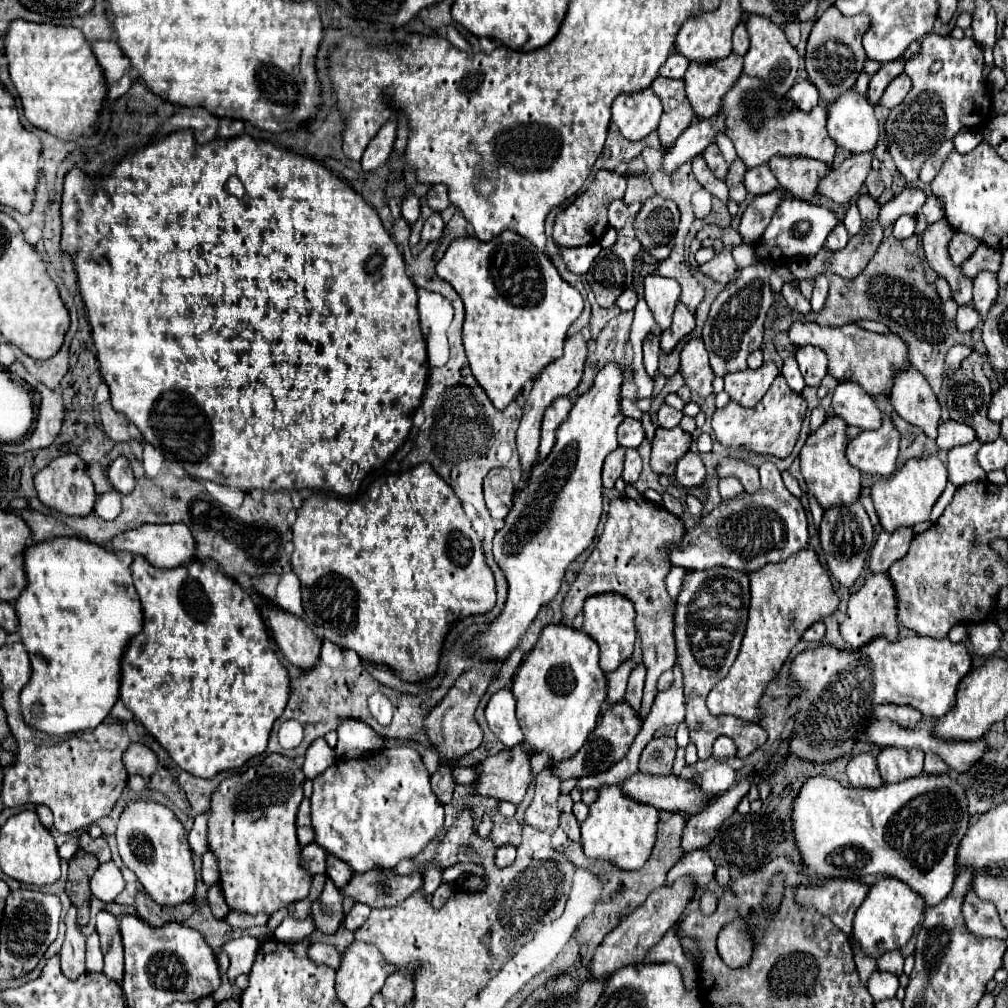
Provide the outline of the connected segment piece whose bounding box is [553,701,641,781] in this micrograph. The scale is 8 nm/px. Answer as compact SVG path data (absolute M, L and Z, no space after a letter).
M625 701L611 705L601 715L601 721L597 723L595 731L585 741L581 751L577 755L573 755L571 759L565 759L565 761L561 761L559 765L553 767L555 777L561 777L561 781L565 781L565 779L573 779L573 777L577 777L577 779L587 777L589 771L593 771L593 773L607 771L611 765L615 765L617 761L621 761L627 755L627 751L629 751L635 735L639 733L639 729L641 729L641 719Z

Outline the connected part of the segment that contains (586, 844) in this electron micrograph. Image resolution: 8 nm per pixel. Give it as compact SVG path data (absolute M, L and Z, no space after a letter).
M601 785L597 789L597 799L589 805L589 817L581 823L581 845L587 857L603 857L619 865L619 869L635 871L641 869L651 855L655 843L655 829L659 821L659 811L651 805L639 805L631 801L619 785Z

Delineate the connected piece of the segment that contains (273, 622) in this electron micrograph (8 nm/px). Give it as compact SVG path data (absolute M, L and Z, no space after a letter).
M277 607L267 609L265 617L283 657L291 665L299 665L299 669L311 669L319 659L321 641L305 621Z

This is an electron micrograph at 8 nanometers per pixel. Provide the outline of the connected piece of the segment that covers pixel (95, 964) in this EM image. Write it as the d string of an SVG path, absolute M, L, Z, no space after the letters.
M93 933L87 937L87 971L103 969L103 953L99 947L99 935Z

